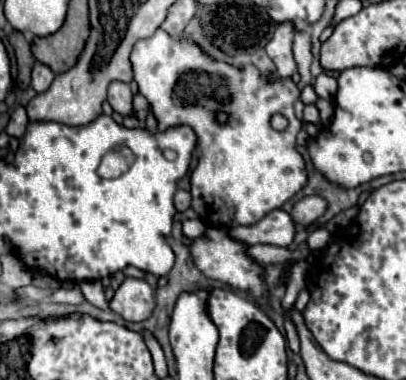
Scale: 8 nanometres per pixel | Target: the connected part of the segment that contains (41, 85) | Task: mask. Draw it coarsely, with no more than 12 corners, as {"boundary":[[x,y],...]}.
{"boundary":[[35,64],[31,88],[37,94],[51,86],[55,74]]}

